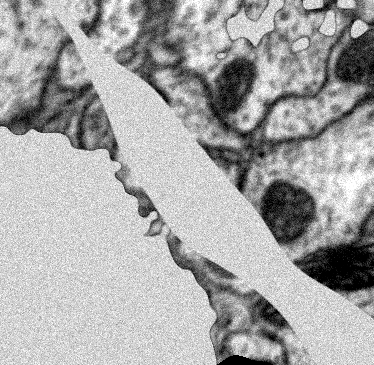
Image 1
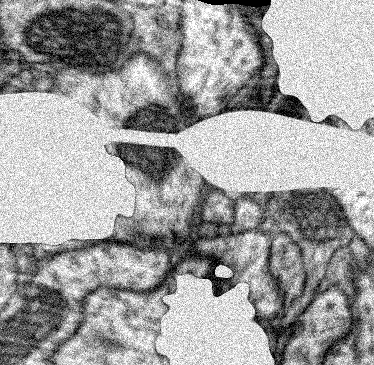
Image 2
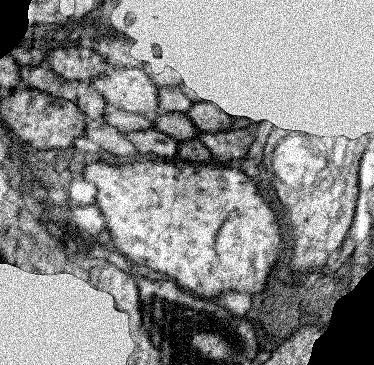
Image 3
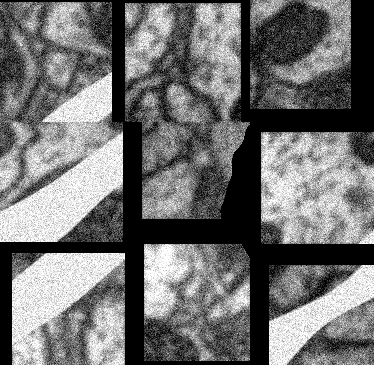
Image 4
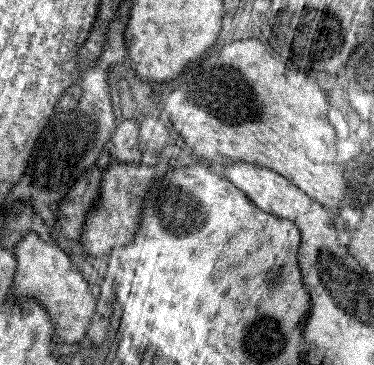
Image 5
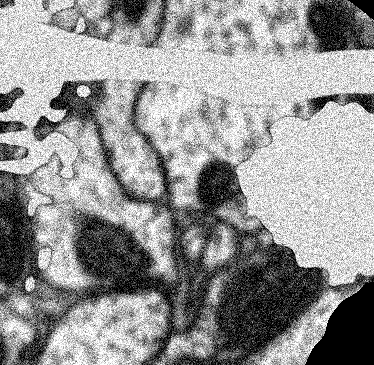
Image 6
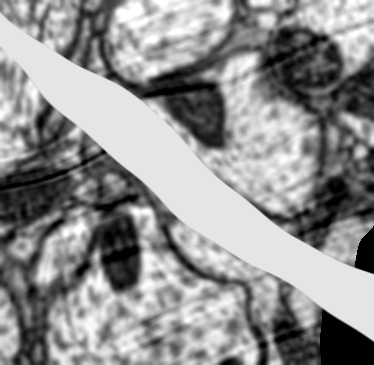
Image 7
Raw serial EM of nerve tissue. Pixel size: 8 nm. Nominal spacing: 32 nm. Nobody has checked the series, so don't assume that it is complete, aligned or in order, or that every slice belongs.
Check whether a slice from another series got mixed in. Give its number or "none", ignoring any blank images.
3

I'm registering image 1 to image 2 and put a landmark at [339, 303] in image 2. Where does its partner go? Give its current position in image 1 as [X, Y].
[62, 73]

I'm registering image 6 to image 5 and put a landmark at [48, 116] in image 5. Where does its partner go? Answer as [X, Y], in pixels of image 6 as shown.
[258, 348]

